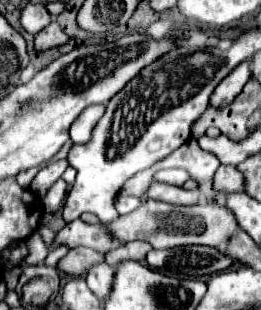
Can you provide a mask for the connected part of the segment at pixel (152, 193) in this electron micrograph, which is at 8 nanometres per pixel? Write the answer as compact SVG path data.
M154 181L146 193L150 199L156 201L164 201L170 205L198 205L200 203L200 191L186 191L182 187L174 187L174 185L166 185L166 183L158 183Z

